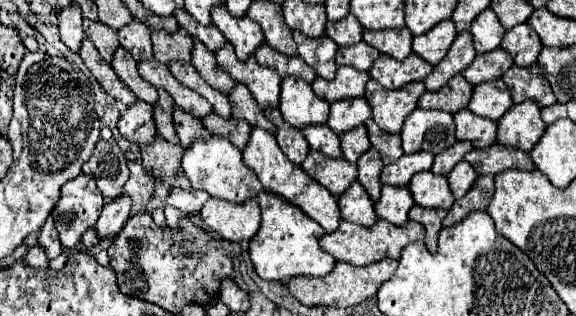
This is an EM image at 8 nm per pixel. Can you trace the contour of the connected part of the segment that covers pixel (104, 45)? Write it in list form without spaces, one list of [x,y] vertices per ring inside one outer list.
[[[84,20],[84,30],[90,42],[94,42],[94,46],[98,48],[100,56],[112,64],[112,56],[116,52],[118,44],[118,32],[112,30],[110,26],[104,26],[102,22],[92,22],[92,20]]]

